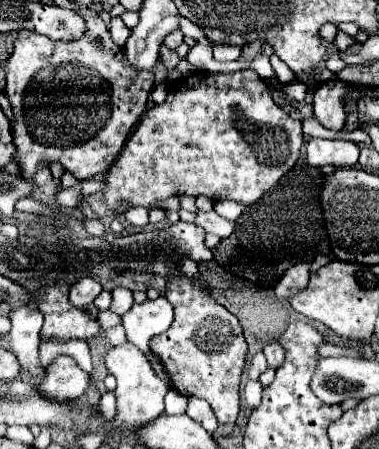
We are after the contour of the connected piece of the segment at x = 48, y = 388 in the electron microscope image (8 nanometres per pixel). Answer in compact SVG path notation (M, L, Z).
M60 356L45 371L42 392L50 398L80 398L92 386L90 374L86 374L74 358Z

